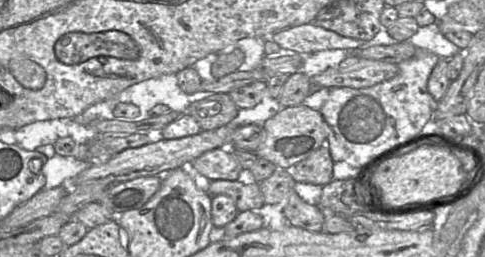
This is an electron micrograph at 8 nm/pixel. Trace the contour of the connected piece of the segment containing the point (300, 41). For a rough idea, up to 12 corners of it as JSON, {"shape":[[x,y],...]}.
{"shape":[[315,23],[281,30],[273,41],[301,55],[396,43],[383,29],[372,40],[341,36]]}

